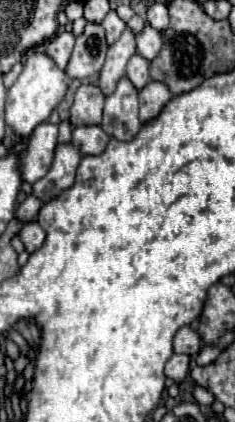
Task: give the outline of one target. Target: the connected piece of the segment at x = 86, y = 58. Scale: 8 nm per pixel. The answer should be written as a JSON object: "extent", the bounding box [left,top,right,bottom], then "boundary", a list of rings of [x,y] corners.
{"extent":[65,22,107,78],"boundary":[[[89,22],[81,36],[77,36],[73,54],[69,58],[69,64],[65,68],[69,78],[87,78],[101,70],[105,62],[107,52],[107,40],[105,30],[97,22]]]}

